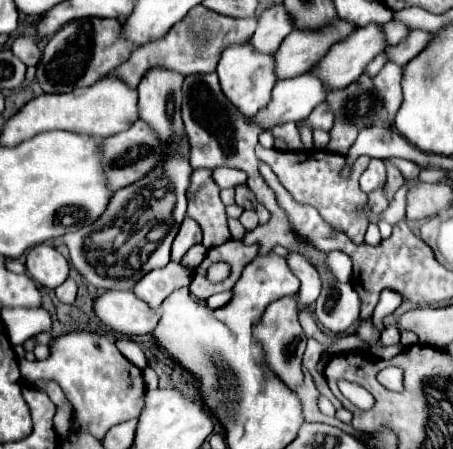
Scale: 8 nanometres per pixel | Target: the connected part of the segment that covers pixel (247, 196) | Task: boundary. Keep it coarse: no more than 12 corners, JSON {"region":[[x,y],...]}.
{"region":[[246,185],[236,187],[236,203],[256,209],[256,197]]}

